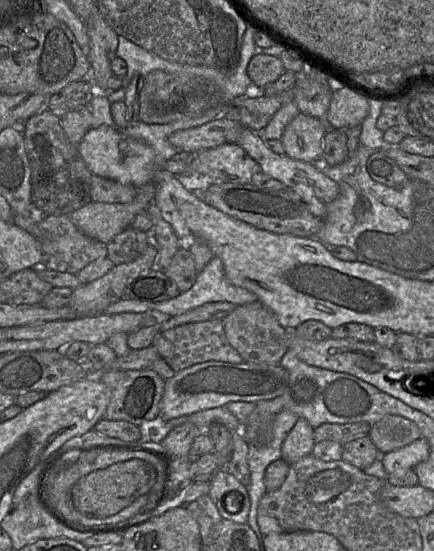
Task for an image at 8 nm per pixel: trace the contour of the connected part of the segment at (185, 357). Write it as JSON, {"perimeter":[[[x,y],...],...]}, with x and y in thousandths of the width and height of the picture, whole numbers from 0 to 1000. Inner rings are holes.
{"perimeter":[[[512,581],[435,586],[362,606],[350,626],[403,677],[442,662],[507,655],[551,661],[560,652],[521,615]]]}

